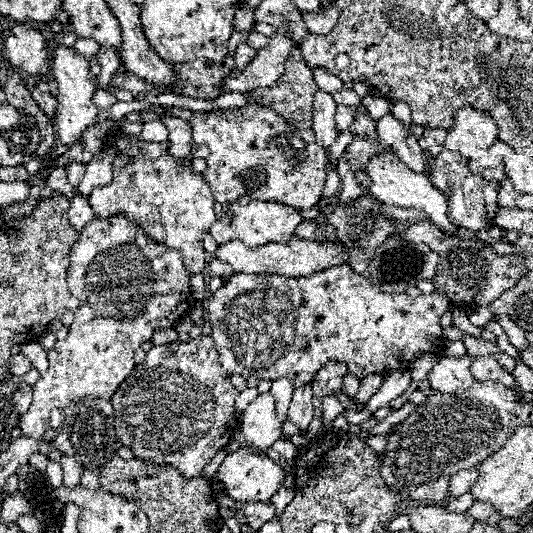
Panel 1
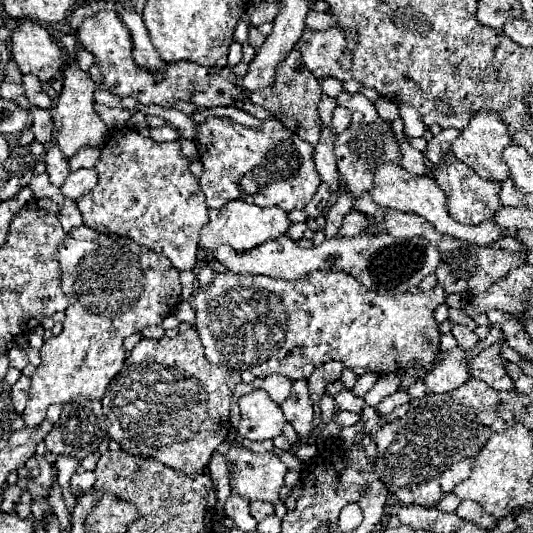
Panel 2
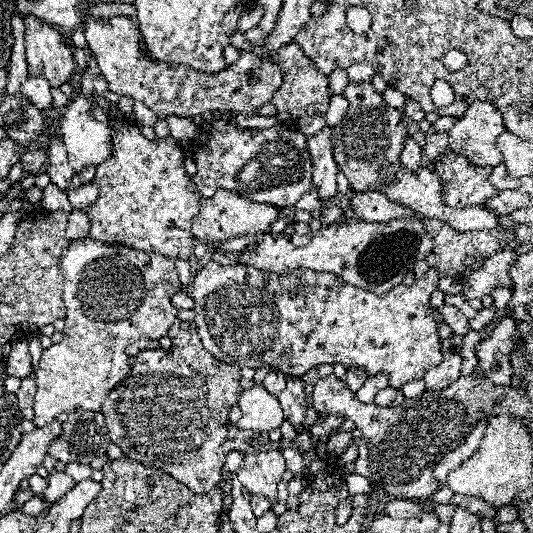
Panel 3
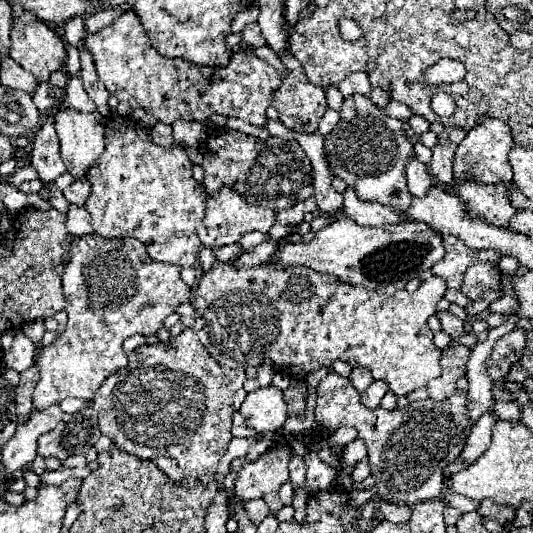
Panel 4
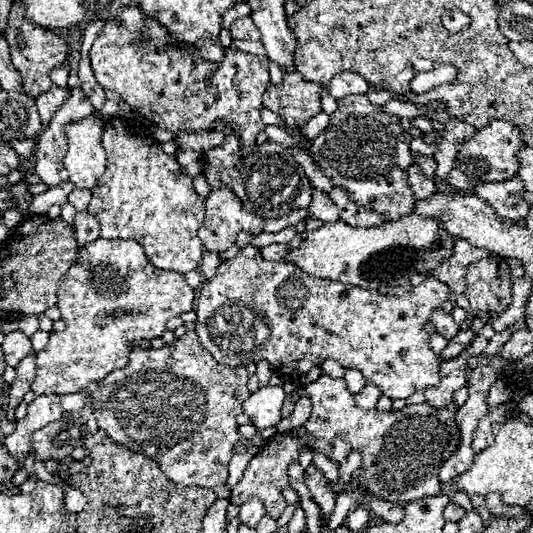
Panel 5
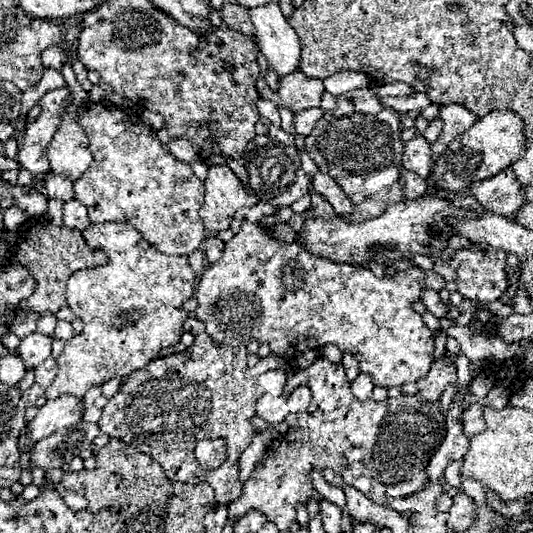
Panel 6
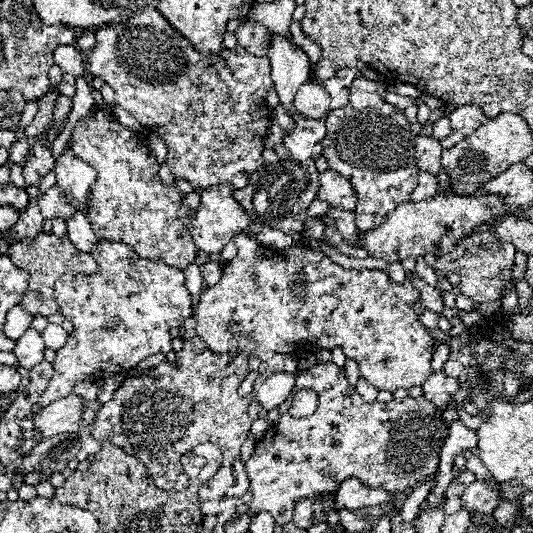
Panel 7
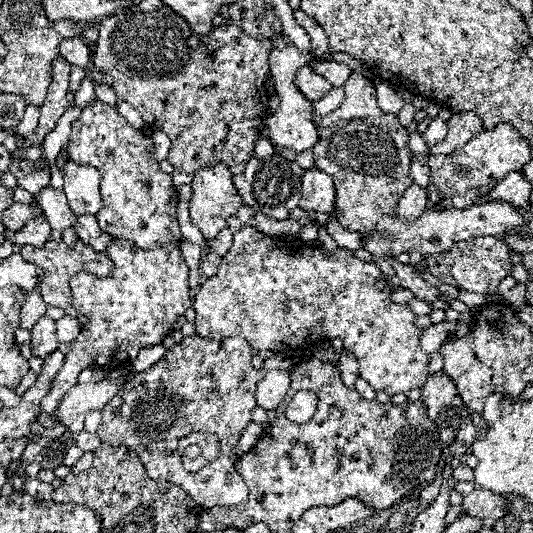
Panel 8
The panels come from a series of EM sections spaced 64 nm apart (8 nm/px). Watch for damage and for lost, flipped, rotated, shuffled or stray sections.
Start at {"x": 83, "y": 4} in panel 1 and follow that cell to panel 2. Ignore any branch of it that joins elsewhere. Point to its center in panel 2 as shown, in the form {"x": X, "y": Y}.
{"x": 103, "y": 33}

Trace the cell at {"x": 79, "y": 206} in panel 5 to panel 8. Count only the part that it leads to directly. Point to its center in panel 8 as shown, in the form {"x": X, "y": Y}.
{"x": 59, "y": 214}

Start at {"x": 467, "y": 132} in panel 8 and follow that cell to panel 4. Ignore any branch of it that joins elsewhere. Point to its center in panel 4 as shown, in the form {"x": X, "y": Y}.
{"x": 442, "y": 163}

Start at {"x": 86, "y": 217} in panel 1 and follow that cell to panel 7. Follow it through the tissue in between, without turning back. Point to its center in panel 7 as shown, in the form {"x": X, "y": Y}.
{"x": 81, "y": 234}

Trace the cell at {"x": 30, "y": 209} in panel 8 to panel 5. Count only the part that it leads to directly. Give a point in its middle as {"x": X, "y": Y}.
{"x": 13, "y": 217}

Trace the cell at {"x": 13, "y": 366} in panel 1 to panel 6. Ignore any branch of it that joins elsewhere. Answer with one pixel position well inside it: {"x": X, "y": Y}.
{"x": 35, "y": 349}

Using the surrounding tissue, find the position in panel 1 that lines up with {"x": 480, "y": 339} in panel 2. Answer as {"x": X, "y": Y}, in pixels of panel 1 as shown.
{"x": 486, "y": 342}

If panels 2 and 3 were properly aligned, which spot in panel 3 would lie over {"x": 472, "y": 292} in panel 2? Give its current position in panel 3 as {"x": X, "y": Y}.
{"x": 466, "y": 277}

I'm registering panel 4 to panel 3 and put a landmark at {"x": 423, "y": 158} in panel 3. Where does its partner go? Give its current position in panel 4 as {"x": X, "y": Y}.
{"x": 429, "y": 172}

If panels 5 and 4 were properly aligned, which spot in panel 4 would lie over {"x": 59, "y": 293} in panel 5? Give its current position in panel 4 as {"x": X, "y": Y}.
{"x": 63, "y": 293}

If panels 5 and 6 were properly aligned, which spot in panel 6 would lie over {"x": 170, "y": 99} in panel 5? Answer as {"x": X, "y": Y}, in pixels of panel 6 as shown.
{"x": 160, "y": 84}

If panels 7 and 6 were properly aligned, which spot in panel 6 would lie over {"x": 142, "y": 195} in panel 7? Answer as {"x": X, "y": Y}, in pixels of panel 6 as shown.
{"x": 144, "y": 174}

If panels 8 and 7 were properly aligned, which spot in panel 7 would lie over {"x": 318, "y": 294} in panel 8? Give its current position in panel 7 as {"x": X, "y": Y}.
{"x": 324, "y": 296}

